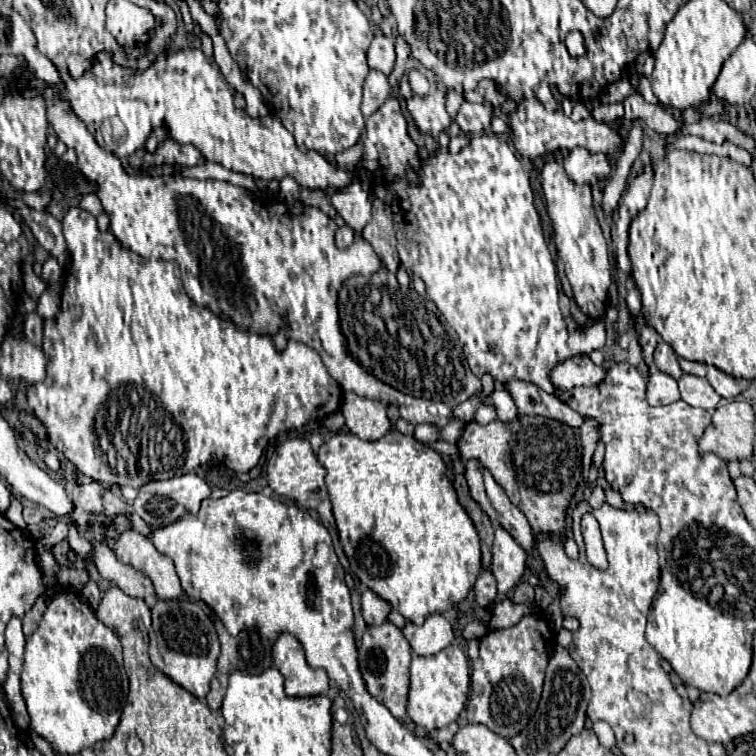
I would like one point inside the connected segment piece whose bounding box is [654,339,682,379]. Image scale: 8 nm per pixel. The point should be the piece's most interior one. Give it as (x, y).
(665, 359)

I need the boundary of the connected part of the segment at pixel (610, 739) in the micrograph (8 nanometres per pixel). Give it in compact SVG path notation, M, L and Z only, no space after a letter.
M596 721L596 723L594 723L594 733L598 735L598 739L600 739L600 743L602 743L604 747L612 749L612 747L616 745L614 731L612 731L612 727L610 727L608 723L604 723L604 721Z

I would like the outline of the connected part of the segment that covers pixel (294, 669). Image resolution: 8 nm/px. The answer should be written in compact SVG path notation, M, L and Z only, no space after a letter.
M282 633L274 647L272 647L272 659L278 671L284 675L284 689L290 697L312 697L312 695L326 695L330 689L330 681L324 669L312 669L308 667L304 659L304 651L300 643L288 635Z

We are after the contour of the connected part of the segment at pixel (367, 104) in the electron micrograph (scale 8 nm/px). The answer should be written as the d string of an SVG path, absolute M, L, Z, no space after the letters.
M370 71L364 81L364 93L362 93L362 105L360 111L364 117L370 117L390 95L388 77L380 75L380 71Z

